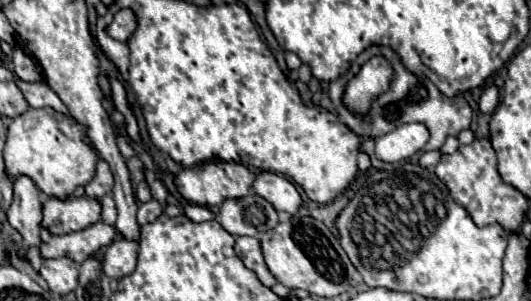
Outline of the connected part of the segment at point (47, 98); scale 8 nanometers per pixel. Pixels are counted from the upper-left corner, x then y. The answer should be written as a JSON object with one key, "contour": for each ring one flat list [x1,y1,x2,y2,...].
{"contour":[[16,77,16,85,20,85,20,91,24,93,24,99,28,101,28,105,34,109,34,107,52,107,60,113,68,113,68,109,64,107,64,103,58,99,58,95,44,83,44,81,20,81]]}

